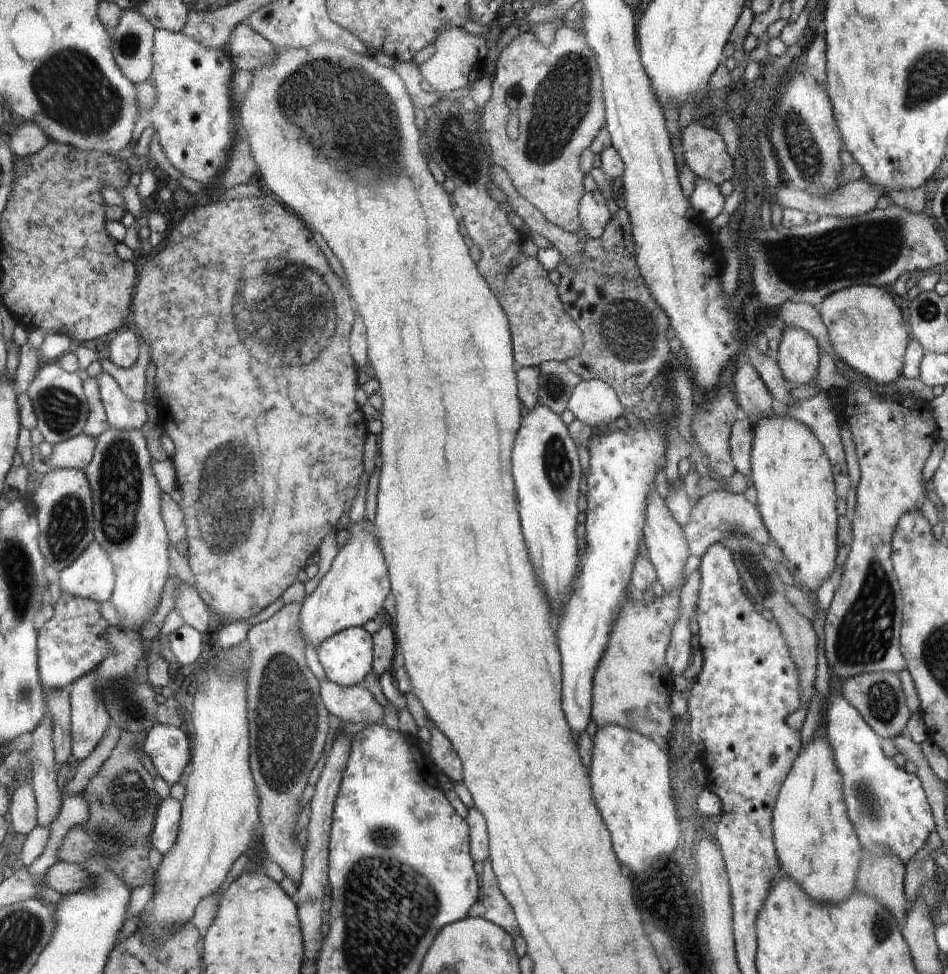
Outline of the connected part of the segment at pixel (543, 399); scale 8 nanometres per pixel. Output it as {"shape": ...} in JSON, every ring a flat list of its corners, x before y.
{"shape":[[546,361,537,366,539,372,538,403,554,414,562,414,568,408,573,388,583,380,572,372,566,363]]}

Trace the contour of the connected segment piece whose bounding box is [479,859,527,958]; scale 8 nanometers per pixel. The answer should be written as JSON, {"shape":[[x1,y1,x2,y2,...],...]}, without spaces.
{"shape":[[489,859,483,862,482,884,479,901,485,908,484,918,503,928,513,938,517,955,527,954,527,946,508,899,498,888,498,881,491,867]]}

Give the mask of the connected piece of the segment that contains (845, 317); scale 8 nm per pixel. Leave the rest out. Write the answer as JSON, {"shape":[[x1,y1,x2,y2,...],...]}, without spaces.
{"shape":[[870,285,848,287,830,294,816,310,826,325,835,354,850,369,865,378,874,380,876,384,896,382,898,377,902,375,904,354,906,354,906,346,908,346,911,337,907,323,902,318,901,308,894,303,894,295,890,295,886,288]]}

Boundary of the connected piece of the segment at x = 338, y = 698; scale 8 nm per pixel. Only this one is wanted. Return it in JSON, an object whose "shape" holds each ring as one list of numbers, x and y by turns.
{"shape":[[318,681,322,702,329,714,345,723,384,724,383,706,360,685,341,687,332,681]]}

